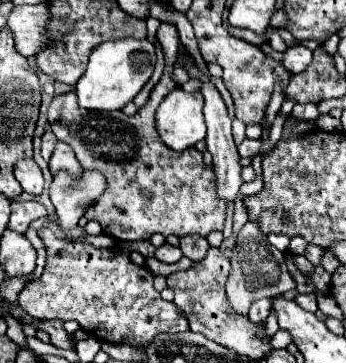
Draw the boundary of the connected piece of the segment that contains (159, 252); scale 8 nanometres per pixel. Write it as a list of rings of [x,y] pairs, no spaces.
[[[164,243],[162,247],[156,249],[154,257],[156,257],[158,261],[162,261],[162,263],[176,263],[176,261],[182,257],[182,251],[180,251],[178,247],[172,247],[172,245]]]

